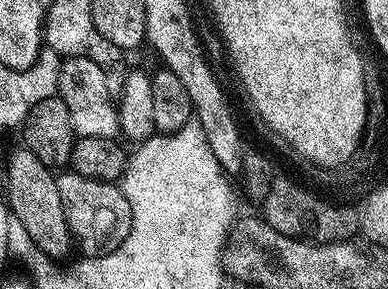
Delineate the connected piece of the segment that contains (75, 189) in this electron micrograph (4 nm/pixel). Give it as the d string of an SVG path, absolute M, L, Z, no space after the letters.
M71 169L65 170L56 184L58 194L62 196L62 209L66 209L70 233L83 258L97 259L106 253L114 253L114 249L126 241L132 231L132 210L130 201L126 201L123 190L117 184L94 181Z

